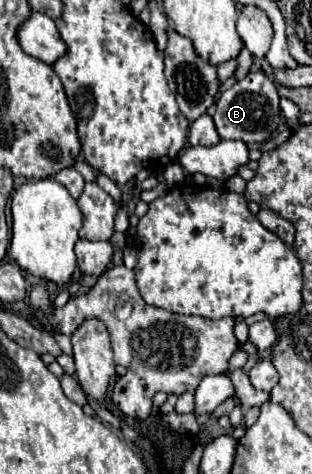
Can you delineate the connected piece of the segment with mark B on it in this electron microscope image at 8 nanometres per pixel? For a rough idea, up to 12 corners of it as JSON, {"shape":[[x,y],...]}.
{"shape":[[249,72],[211,110],[223,140],[269,140],[279,94]]}

